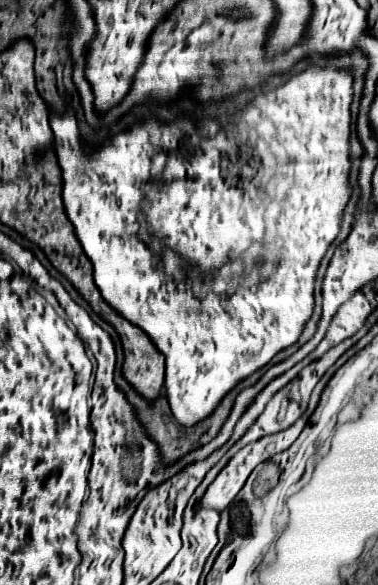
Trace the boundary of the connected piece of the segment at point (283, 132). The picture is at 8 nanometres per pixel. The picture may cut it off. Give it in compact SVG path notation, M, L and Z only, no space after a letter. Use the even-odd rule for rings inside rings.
M313 64L295 74L283 86L265 94L257 94L227 128L221 128L215 136L203 140L195 148L185 148L183 154L169 156L163 174L153 178L157 186L167 186L163 190L153 188L145 195L144 189L151 176L151 156L155 150L159 150L159 144L149 142L149 138L153 138L150 118L112 135L91 150L90 140L85 143L81 141L77 118L71 108L67 108L65 114L49 114L55 142L53 148L57 150L57 162L61 164L65 214L75 226L75 234L93 264L95 286L105 302L113 306L113 310L117 310L117 314L121 314L127 322L141 328L155 348L165 356L165 396L173 416L177 422L181 422L181 426L195 426L195 422L205 420L207 414L213 414L225 394L229 394L241 380L269 364L281 350L297 344L305 324L313 314L313 288L317 270L327 248L339 234L343 212L353 194L349 184L352 83L349 68ZM142 205L149 236L157 236L167 248L177 252L183 260L183 270L199 266L203 272L211 272L213 278L217 278L219 270L229 260L245 258L251 242L265 246L265 237L272 246L283 246L281 264L271 280L261 282L255 289L239 286L239 292L231 296L231 312L227 312L227 298L215 296L213 292L207 294L203 302L197 301L189 292L189 286L165 282L163 266L153 266L149 248L143 246L138 238L137 210L142 210Z

